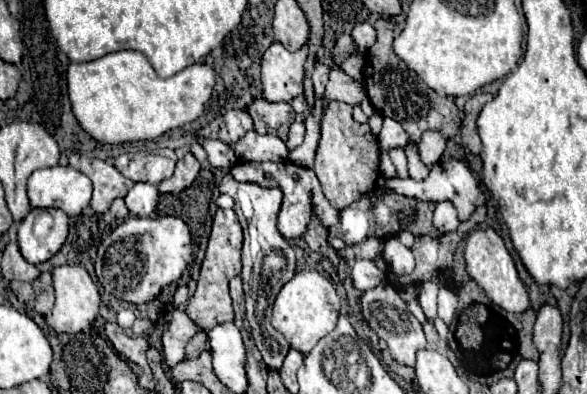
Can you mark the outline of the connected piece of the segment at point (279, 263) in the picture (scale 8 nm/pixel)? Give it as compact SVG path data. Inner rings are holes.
M230 174L222 178L218 190L222 194L230 194L234 198L234 212L240 220L244 232L244 250L242 250L242 280L244 280L244 294L246 294L246 320L250 324L250 334L254 344L258 346L264 362L278 370L290 350L286 338L270 326L272 306L280 292L280 288L296 274L296 252L288 244L288 240L276 228L276 214L282 204L282 192L278 188L262 190L254 184L236 182Z

